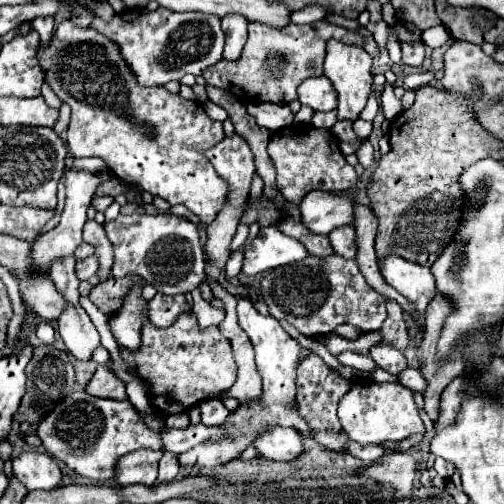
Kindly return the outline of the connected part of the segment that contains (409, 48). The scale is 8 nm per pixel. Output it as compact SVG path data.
M401 42L401 50L403 50L403 62L407 66L419 66L425 60L425 44L423 42Z

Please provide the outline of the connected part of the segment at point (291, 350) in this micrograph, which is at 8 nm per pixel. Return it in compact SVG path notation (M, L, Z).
M245 298L239 300L237 314L239 314L241 328L247 332L247 336L255 348L255 364L263 378L263 396L259 402L241 404L235 412L229 414L227 440L219 442L219 446L201 444L195 450L179 454L179 466L183 466L183 468L191 468L197 464L213 468L217 464L225 464L225 462L233 460L251 444L251 438L257 432L263 432L267 426L291 426L291 428L303 432L305 436L309 436L309 426L305 424L303 418L299 418L297 404L295 404L295 370L297 370L299 362L303 360L303 356L299 356L299 344L281 328L281 324L275 318L259 314L255 310L255 306Z

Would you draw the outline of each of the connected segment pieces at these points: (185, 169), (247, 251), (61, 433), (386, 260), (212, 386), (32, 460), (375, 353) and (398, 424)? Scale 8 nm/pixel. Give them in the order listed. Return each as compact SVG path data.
M63 20L55 28L49 44L37 48L37 62L45 72L45 80L51 90L71 108L67 148L73 158L105 160L119 180L137 184L143 190L165 198L169 204L187 206L205 226L217 216L227 196L227 184L217 176L211 162L207 162L205 152L223 140L223 122L211 120L199 102L171 94L165 86L139 86L139 82L135 82L135 74L131 74L131 68L123 62L119 46L99 34L93 26L81 28L71 20Z
M263 226L259 234L251 238L243 248L241 272L247 276L255 276L269 268L303 260L305 256L309 254L301 242L281 234L275 226Z
M87 392L69 394L47 418L39 422L37 434L43 442L43 448L57 460L65 462L73 472L93 478L93 480L109 480L113 476L113 464L119 456L147 448L161 450L161 432L151 430L135 406L129 400L109 400L95 398Z
M389 254L377 260L383 278L407 300L411 300L419 312L425 312L431 298L437 294L433 274L427 266L407 262L397 254Z
M183 314L171 330L159 330L153 324L143 326L143 344L137 352L123 350L129 368L149 384L149 394L157 410L165 414L187 412L201 400L229 390L237 380L237 364L231 342L217 330L201 332L193 314Z
M21 452L13 458L13 474L27 490L55 490L61 482L57 462L45 452Z
M387 344L373 346L369 356L377 362L377 366L387 370L389 374L397 374L407 368L407 358L399 350L395 350L395 346L387 346Z
M351 380L351 390L347 392L347 396L339 400L337 416L345 434L359 444L381 444L385 440L403 440L413 432L421 432L424 435L426 431L413 400L413 390L391 382L377 384Z

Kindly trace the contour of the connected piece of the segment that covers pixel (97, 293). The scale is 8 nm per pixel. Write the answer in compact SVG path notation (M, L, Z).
M125 276L125 278L109 278L107 282L101 282L93 286L89 298L91 302L103 312L103 314L113 314L119 306L123 296L129 292L129 288L135 284L135 276Z

